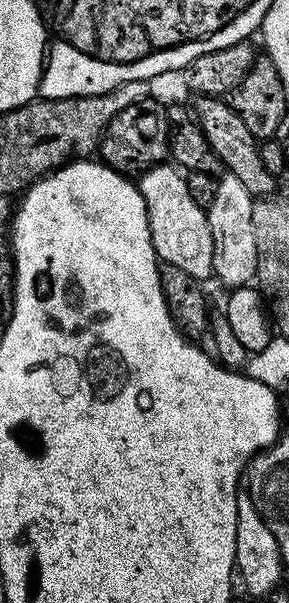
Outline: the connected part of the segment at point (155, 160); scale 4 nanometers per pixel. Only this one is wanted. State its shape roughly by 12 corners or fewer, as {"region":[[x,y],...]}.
{"region":[[154,99],[122,110],[98,158],[140,174],[170,156],[170,123]]}

